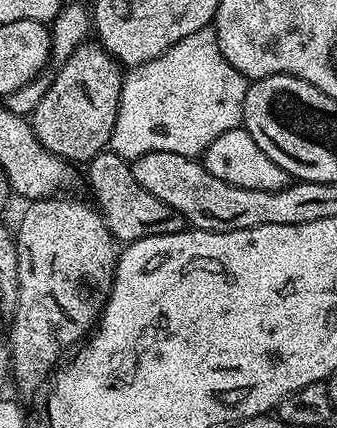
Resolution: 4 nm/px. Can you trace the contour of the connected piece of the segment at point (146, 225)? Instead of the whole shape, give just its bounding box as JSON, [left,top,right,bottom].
[86,150,185,242]

